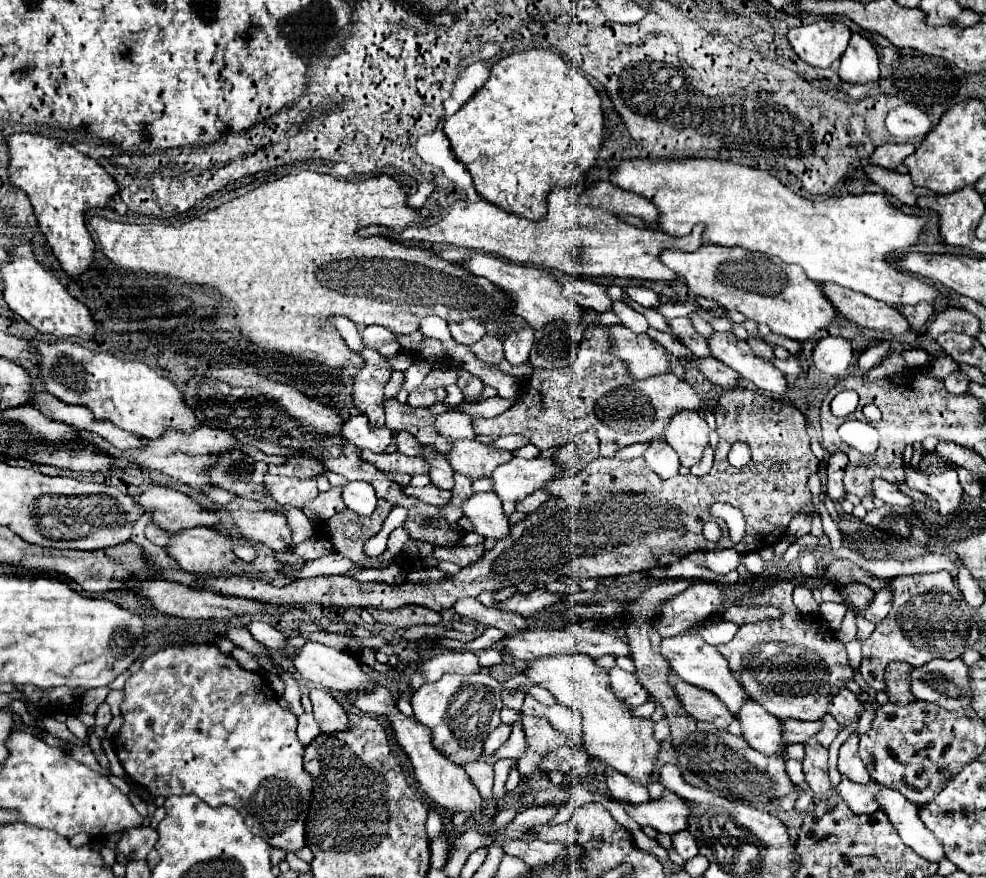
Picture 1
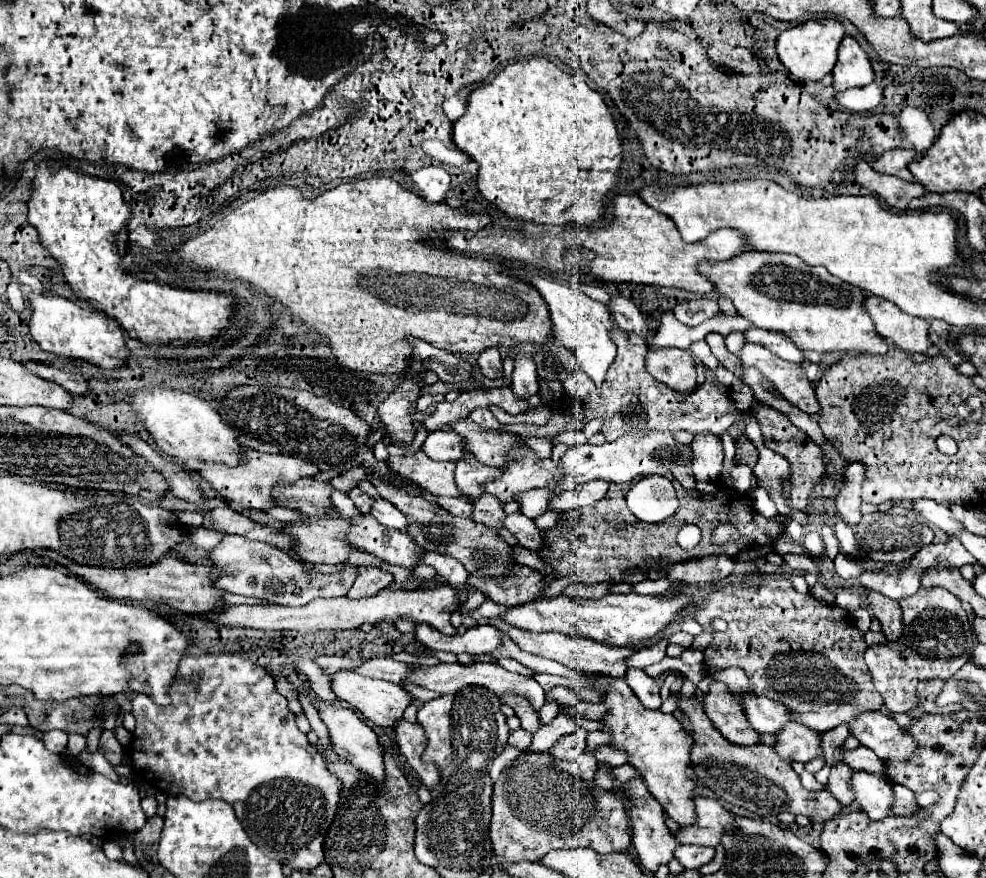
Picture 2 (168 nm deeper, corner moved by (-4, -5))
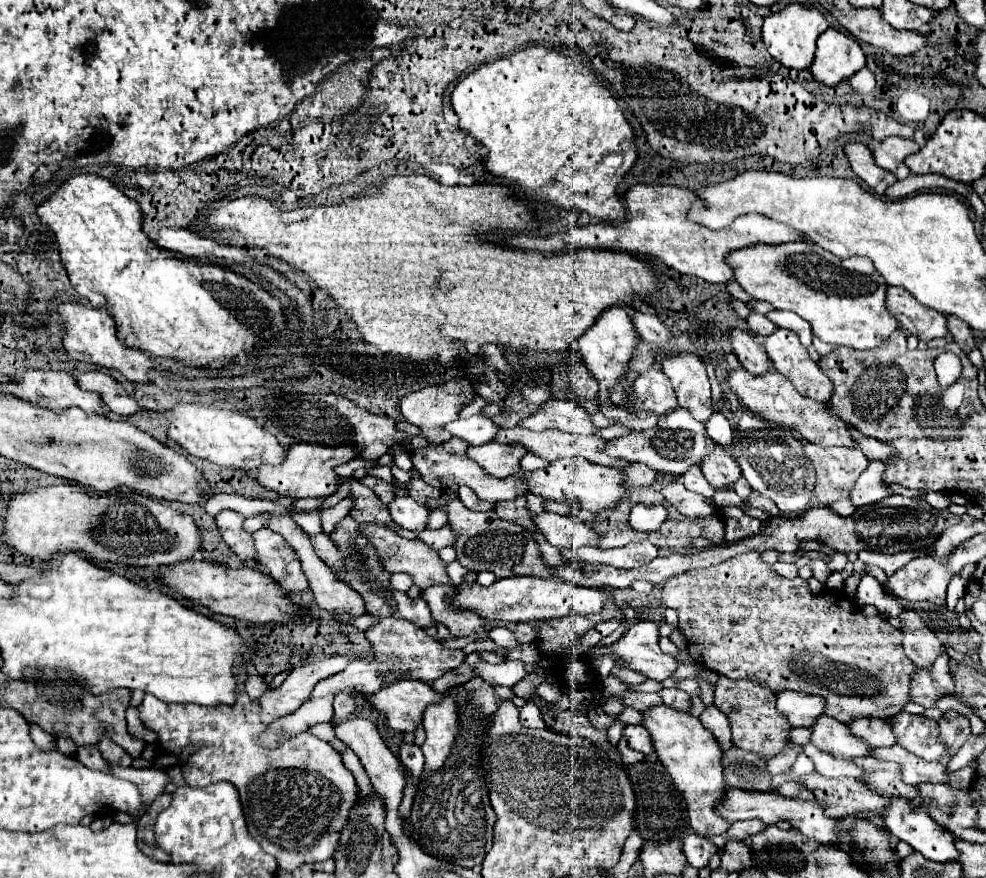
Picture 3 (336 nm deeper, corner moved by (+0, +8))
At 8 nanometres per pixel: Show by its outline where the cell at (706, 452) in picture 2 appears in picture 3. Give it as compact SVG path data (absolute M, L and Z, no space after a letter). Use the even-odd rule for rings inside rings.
M716 447L712 455L704 457L700 469L708 483L714 485L716 489L726 489L730 483L742 477L740 465L722 447Z

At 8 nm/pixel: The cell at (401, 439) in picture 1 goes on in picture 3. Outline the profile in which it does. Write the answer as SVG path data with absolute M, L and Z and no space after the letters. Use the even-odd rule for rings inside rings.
M472 415L470 419L456 419L446 423L442 431L448 431L450 435L464 439L468 445L482 445L492 441L494 433L498 433L500 427L484 415Z

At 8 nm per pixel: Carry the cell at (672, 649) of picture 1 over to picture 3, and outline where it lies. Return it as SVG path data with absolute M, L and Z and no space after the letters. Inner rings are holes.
M782 691L776 693L776 709L788 719L792 727L810 727L810 721L824 713L824 703L818 695Z

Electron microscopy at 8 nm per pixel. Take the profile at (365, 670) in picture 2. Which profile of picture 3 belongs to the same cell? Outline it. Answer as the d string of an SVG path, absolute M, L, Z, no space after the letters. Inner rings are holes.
M330 655L330 657L318 659L314 663L294 667L292 673L286 677L286 681L276 691L268 691L260 697L262 719L270 723L278 717L284 717L288 713L296 711L296 707L300 707L302 701L306 701L310 697L310 693L318 681L338 673L352 661L356 661L354 655Z

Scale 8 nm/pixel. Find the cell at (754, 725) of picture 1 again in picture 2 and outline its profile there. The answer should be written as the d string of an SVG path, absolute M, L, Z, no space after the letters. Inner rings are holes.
M788 722L778 734L778 744L774 750L786 760L800 760L808 764L810 760L824 758L824 752L820 748L820 736L820 732L804 724Z

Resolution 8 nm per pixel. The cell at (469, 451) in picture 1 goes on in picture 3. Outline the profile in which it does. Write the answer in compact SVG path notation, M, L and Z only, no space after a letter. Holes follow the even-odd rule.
M570 457L570 459L556 459L552 463L548 463L548 467L544 469L534 469L534 471L524 471L518 469L514 473L514 477L522 479L522 483L526 485L528 493L540 495L544 499L554 499L554 501L562 501L562 503L572 503L576 501L578 509L582 511L602 511L602 509L610 509L616 507L616 503L624 497L628 497L628 485L622 479L622 473L614 467L602 467L596 463L590 463L582 457Z

